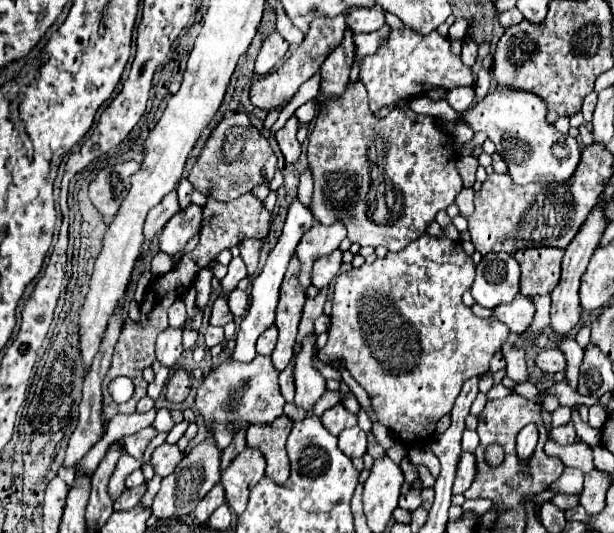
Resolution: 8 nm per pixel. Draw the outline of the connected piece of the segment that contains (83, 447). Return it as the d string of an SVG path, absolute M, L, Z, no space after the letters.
M123 306L117 310L117 316L113 316L113 320L109 322L109 332L105 332L105 340L101 342L101 348L91 364L91 370L89 374L85 376L85 382L83 382L83 400L79 404L79 424L75 428L75 432L71 434L69 438L69 446L67 446L67 456L65 456L65 466L75 466L79 464L79 460L91 450L91 446L101 438L103 434L103 420L101 420L101 380L105 376L105 372L109 370L109 364L111 364L111 356L113 356L113 344L117 342L119 338L119 330L121 330L121 312L123 312Z

